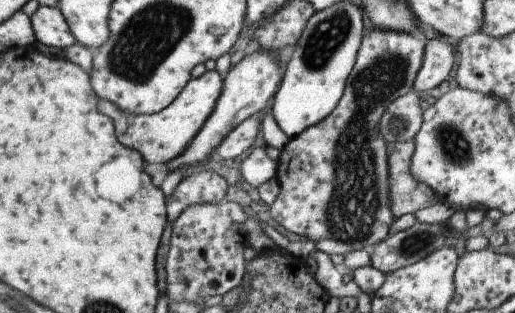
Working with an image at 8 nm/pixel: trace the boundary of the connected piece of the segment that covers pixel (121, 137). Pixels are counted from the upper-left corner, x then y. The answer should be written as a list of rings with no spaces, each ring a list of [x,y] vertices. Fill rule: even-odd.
[[[205,71],[198,78],[190,78],[180,93],[159,112],[148,115],[126,115],[109,101],[99,99],[96,104],[97,112],[111,119],[115,136],[119,144],[138,152],[143,160],[153,164],[165,164],[175,156],[180,155],[183,149],[192,141],[193,135],[208,119],[213,105],[220,95],[222,80],[214,71]]]

